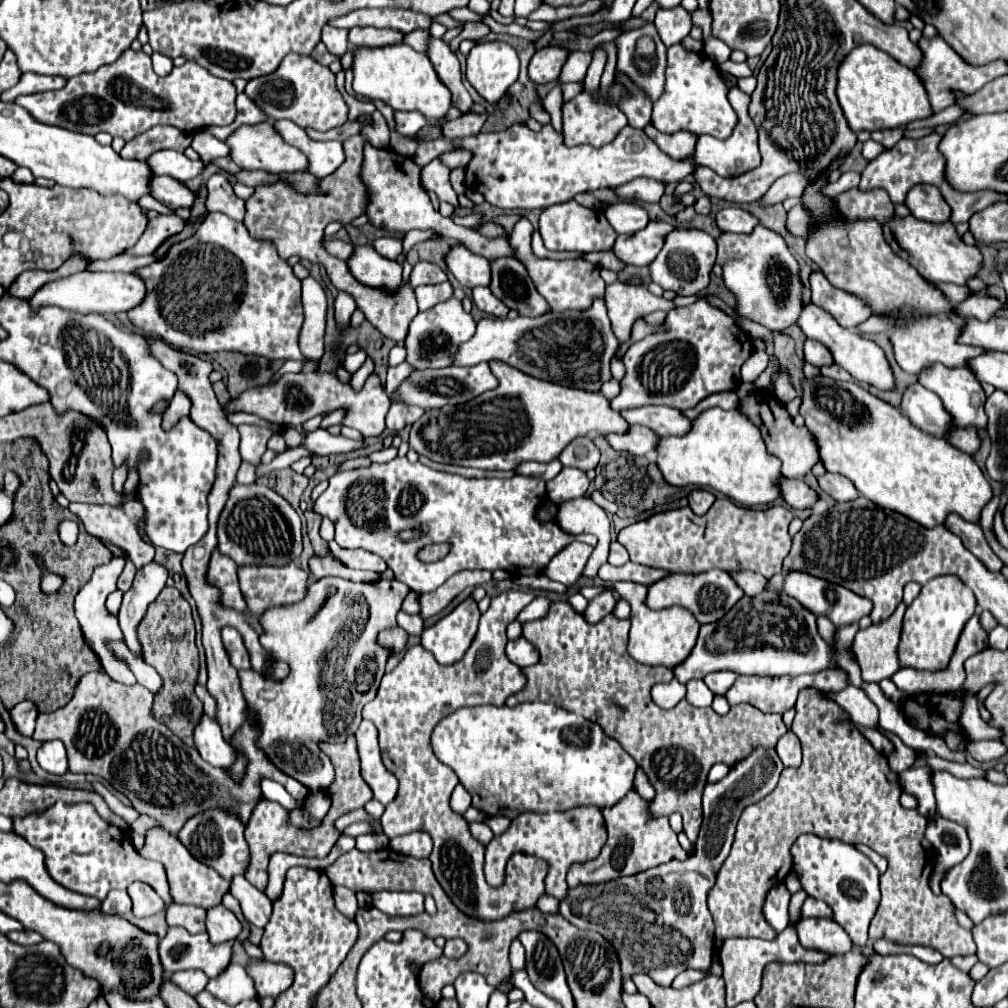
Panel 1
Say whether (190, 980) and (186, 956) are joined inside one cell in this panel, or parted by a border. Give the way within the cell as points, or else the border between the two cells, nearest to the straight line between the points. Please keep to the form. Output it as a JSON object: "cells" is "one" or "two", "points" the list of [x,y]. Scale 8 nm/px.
{"cells":"two","points":[[169,976],[170,974],[176,972],[184,972],[184,970],[201,970],[202,972],[206,973],[207,977],[210,978]]}

